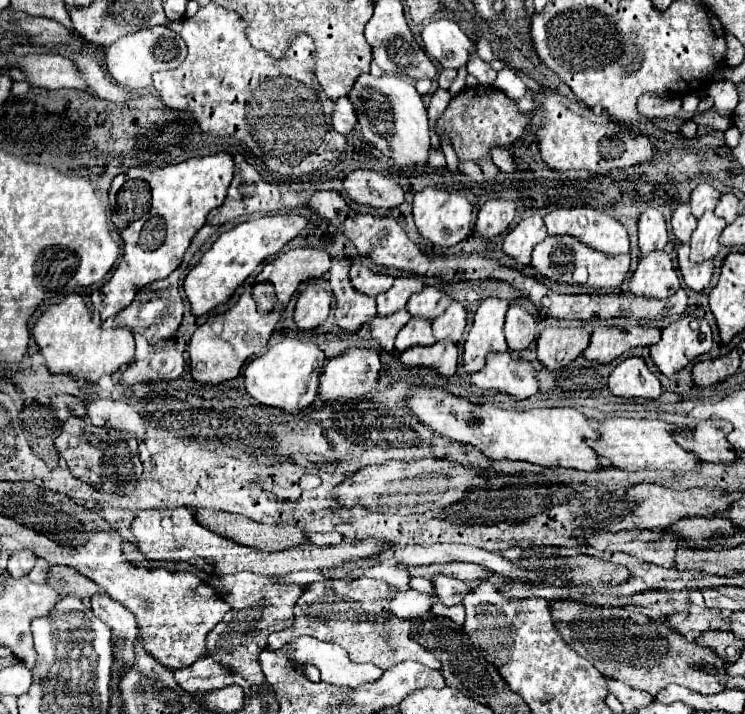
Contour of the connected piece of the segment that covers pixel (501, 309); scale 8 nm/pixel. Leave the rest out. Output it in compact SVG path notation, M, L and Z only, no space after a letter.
M486 299L478 307L468 339L464 343L464 369L468 375L478 373L484 367L486 355L508 351L502 331L506 309L508 301L502 299Z

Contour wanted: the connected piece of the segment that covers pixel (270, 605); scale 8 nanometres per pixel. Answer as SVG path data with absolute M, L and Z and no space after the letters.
M234 573L218 577L222 589L226 591L224 601L232 605L222 623L218 623L206 639L206 655L214 657L230 673L240 673L254 691L266 685L262 669L258 667L258 653L266 647L266 637L274 631L288 629L294 623L292 609L302 595L300 585L274 585L268 583L268 577L254 573Z

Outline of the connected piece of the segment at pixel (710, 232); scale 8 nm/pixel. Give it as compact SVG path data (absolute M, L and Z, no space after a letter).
M712 211L704 213L704 217L698 219L698 227L692 233L692 241L690 241L690 247L692 247L690 259L694 263L704 263L718 255L718 251L720 251L718 239L720 239L724 227L726 227L726 221L716 217Z

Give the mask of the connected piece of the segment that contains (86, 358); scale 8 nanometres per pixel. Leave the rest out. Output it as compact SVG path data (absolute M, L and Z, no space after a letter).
M72 293L68 297L64 297L62 303L52 305L34 325L32 335L36 339L36 345L40 347L40 353L46 359L46 367L50 373L70 373L76 379L84 379L90 383L98 383L96 379L100 379L102 375L112 375L122 367L128 367L128 363L134 363L134 335L126 329L126 327L106 327L106 325L96 325L92 321L92 315L86 307L86 303L82 301L80 295Z

